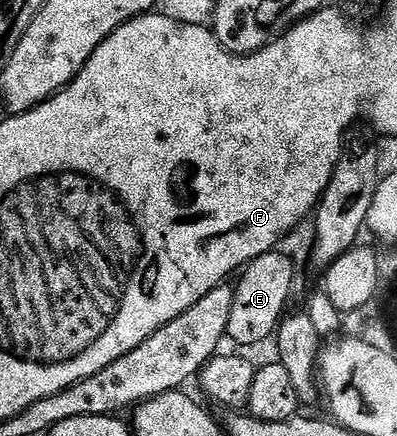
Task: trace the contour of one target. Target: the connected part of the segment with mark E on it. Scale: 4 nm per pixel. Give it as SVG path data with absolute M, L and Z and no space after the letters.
M275 249L247 263L233 284L232 317L226 330L229 342L239 343L242 347L254 347L266 338L273 336L278 324L287 314L286 302L294 291L294 263L282 252Z

